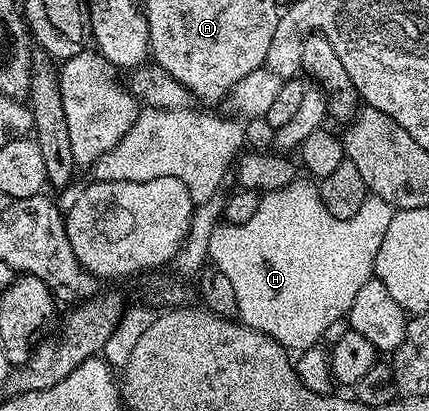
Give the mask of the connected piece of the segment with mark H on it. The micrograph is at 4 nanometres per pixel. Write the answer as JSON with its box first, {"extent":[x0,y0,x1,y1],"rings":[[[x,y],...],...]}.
{"extent":[207,179,396,351],"rings":[[[296,179],[289,187],[262,194],[257,211],[245,223],[218,225],[209,239],[207,252],[210,264],[229,279],[233,292],[237,294],[238,320],[260,329],[288,351],[318,346],[322,342],[319,340],[338,321],[346,318],[353,307],[353,299],[357,299],[357,291],[372,280],[381,241],[396,212],[389,203],[385,203],[385,199],[368,195],[365,203],[361,203],[361,211],[357,211],[353,219],[342,221],[325,211],[318,184],[307,181]]]}

